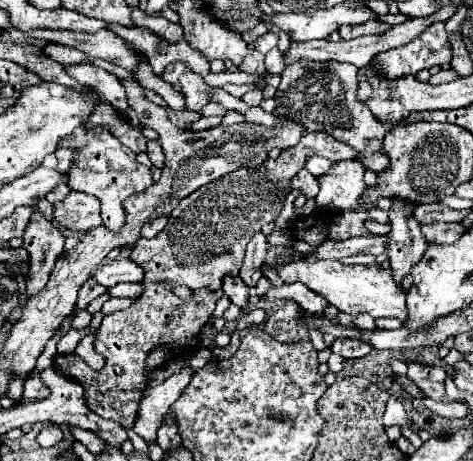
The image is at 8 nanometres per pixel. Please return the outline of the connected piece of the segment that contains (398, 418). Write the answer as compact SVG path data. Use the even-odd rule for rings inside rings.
M391 396L387 401L386 411L383 416L383 423L386 427L392 425L397 425L400 428L412 427L412 423L406 414L403 403L394 396Z

